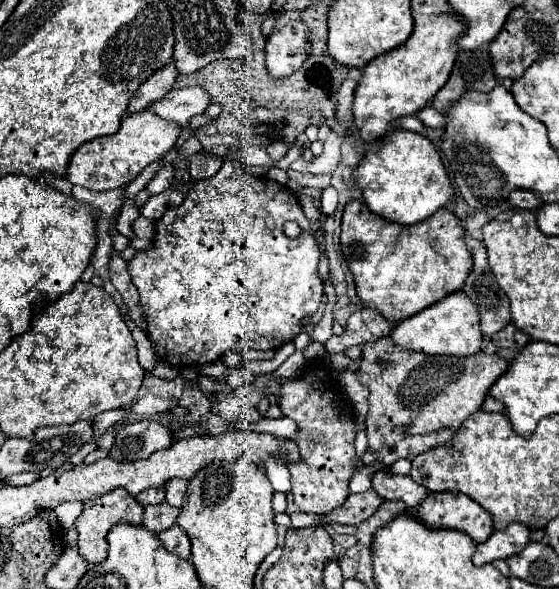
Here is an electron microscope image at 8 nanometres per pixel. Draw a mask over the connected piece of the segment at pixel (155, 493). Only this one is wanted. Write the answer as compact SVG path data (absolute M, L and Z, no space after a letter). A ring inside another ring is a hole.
M162 487L160 489L146 489L146 491L136 495L136 501L140 505L144 505L144 507L146 505L158 505L158 503L164 501L164 489Z

